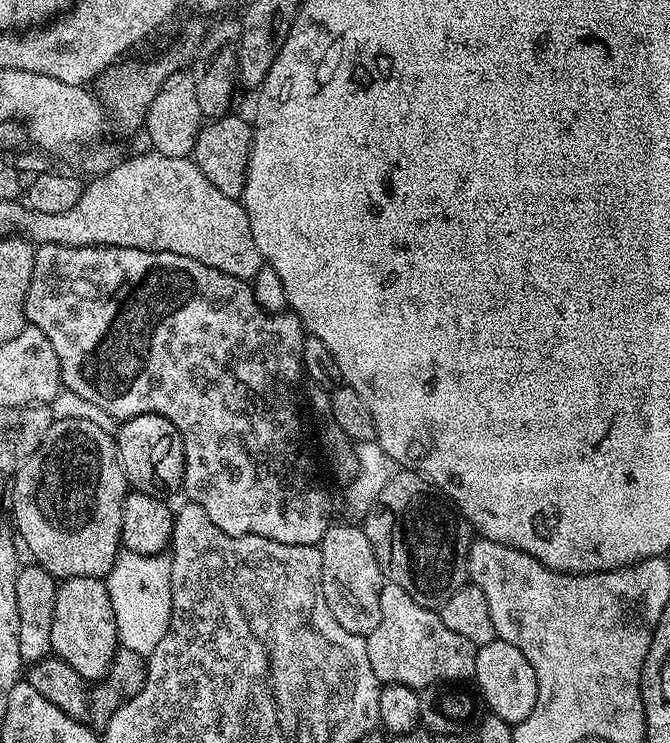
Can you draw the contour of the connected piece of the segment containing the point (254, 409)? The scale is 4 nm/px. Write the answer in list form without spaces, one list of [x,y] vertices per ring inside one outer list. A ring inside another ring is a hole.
[[[41,244],[36,248],[36,253],[34,254],[34,274],[30,274],[30,290],[26,290],[24,295],[24,318],[31,327],[42,330],[42,334],[46,334],[46,338],[50,338],[50,346],[54,346],[54,354],[58,356],[60,382],[65,389],[73,391],[74,394],[80,395],[89,402],[94,402],[95,406],[100,406],[102,410],[106,410],[106,413],[116,417],[120,422],[129,420],[131,416],[141,416],[142,414],[158,414],[162,418],[174,422],[184,447],[184,482],[182,492],[188,495],[185,497],[191,503],[202,506],[202,510],[206,510],[206,518],[210,518],[210,522],[214,522],[214,526],[218,526],[218,530],[222,530],[231,536],[261,536],[262,538],[270,538],[274,542],[293,544],[294,546],[319,545],[320,540],[326,534],[328,525],[333,523],[334,516],[332,516],[332,500],[328,497],[327,490],[320,485],[320,480],[316,477],[315,470],[312,469],[311,458],[304,453],[304,432],[300,429],[300,408],[296,405],[296,391],[300,388],[300,380],[302,381],[300,351],[304,345],[306,333],[304,325],[300,323],[300,318],[295,312],[291,310],[265,312],[262,306],[258,306],[249,281],[239,280],[230,274],[222,274],[222,270],[214,270],[210,266],[206,266],[194,258],[186,258],[182,254],[147,252],[137,248],[106,248],[103,246],[99,248],[59,248],[56,244]]]

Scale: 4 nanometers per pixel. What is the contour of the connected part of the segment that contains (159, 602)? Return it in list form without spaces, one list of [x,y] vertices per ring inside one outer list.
[[[121,551],[106,577],[110,602],[114,606],[116,635],[125,648],[147,658],[162,642],[170,626],[172,595],[170,594],[170,570],[172,561],[167,555],[147,556]]]

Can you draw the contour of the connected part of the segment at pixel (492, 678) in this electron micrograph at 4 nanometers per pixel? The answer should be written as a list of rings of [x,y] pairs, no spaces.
[[[499,638],[491,640],[489,644],[479,645],[474,670],[475,691],[491,715],[515,726],[528,717],[530,710],[534,710],[534,702],[538,698],[538,678],[534,678],[534,666],[526,662],[518,646],[510,646],[510,642]]]

